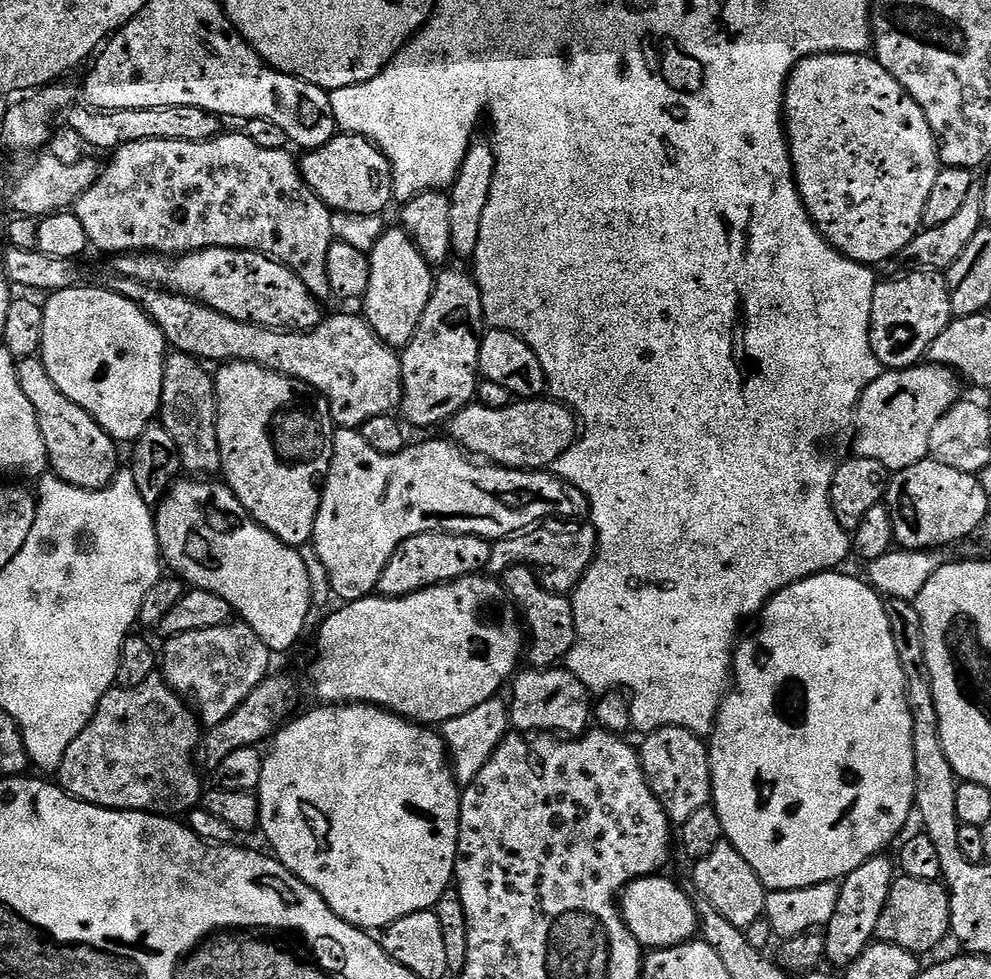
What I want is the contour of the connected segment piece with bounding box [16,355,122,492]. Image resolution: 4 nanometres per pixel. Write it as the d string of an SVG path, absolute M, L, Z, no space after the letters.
M39 355L23 357L16 369L22 394L30 398L30 406L34 406L34 414L42 430L42 442L46 442L49 469L58 479L82 490L97 492L109 487L122 468L120 456L116 453L117 441L109 432L102 430L102 426L98 426L98 422L94 422L94 418L90 418L90 414L86 414L78 402L70 402L70 398L66 398L66 394L54 386Z

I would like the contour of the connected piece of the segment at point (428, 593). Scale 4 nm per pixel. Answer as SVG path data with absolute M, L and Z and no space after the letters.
M477 574L451 580L449 584L435 584L433 588L423 588L409 596L390 598L373 594L361 600L347 601L337 612L329 611L320 633L316 636L316 661L312 664L312 688L321 705L329 704L375 704L378 708L386 708L395 712L405 720L414 720L425 726L442 726L448 720L462 718L462 714L470 714L474 706L482 706L482 702L492 700L500 687L507 685L516 675L526 652L526 636L514 607L503 583L488 574Z

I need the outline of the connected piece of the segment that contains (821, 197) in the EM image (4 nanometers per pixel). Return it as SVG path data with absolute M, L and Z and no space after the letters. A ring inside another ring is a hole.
M827 52L800 60L796 69L788 75L788 85L784 88L782 123L788 138L788 153L792 159L792 173L796 176L796 188L800 191L808 216L816 223L816 228L824 235L826 242L834 245L844 256L869 266L877 266L891 256L892 259L899 257L902 249L921 231L924 222L922 210L926 210L926 198L930 198L934 178L938 178L942 167L940 155L936 152L936 139L930 130L930 122L926 122L926 114L922 114L922 106L918 106L908 91L871 55Z

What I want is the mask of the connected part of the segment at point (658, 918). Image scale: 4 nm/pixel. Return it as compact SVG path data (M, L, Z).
M664 874L633 880L619 897L620 913L641 949L655 950L687 944L698 932L698 910L690 897Z

